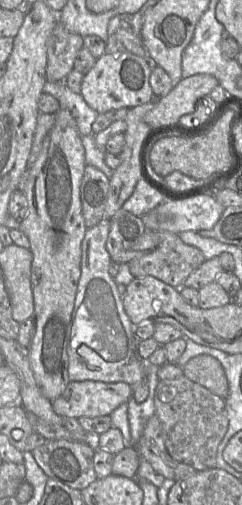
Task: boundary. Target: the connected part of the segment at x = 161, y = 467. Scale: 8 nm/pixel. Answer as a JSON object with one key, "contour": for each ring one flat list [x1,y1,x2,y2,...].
{"contour":[[156,415,147,421,142,436,134,448,141,460,150,463,154,470,166,479,178,481,197,472,190,465,176,461,170,456,164,444,161,422]]}

